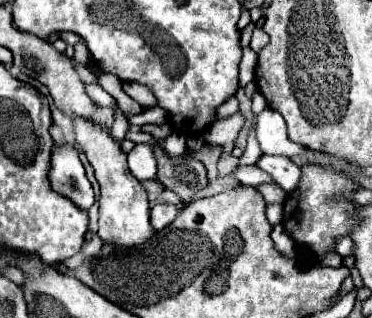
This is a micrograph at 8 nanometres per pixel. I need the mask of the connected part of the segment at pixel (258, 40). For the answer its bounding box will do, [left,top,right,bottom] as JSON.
[250,28,268,54]

